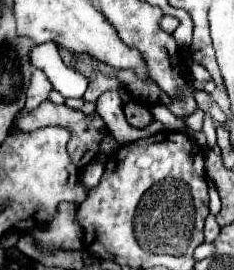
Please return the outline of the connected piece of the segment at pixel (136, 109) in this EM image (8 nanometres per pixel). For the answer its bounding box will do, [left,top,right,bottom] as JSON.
[125,101,153,129]

